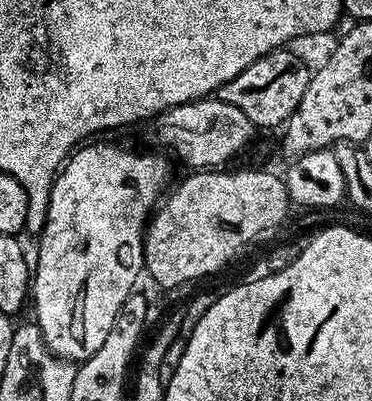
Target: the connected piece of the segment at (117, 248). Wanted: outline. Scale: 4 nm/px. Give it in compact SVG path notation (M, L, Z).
M112 142L98 143L97 146L88 146L92 144L84 144L79 147L69 157L68 161L63 163L62 169L57 173L56 180L52 184L52 191L50 196L46 201L46 207L48 207L48 215L44 218L44 231L40 234L40 251L37 252L36 258L34 254L34 277L30 282L30 302L31 305L36 305L36 318L34 318L35 325L40 327L40 337L43 338L44 343L48 345L48 349L56 355L57 358L63 358L66 362L71 362L73 364L79 364L85 362L90 356L94 356L94 352L98 352L98 348L102 348L102 343L106 340L106 336L110 336L110 328L114 328L114 320L120 315L120 309L122 304L126 304L126 300L131 296L137 289L136 281L139 280L140 274L142 278L142 271L144 270L144 235L146 233L146 227L158 205L158 203L165 197L166 191L169 189L170 183L173 181L172 178L172 166L168 161L170 161L169 155L164 152L157 152L155 149L152 150L127 150L124 146L115 146Z

